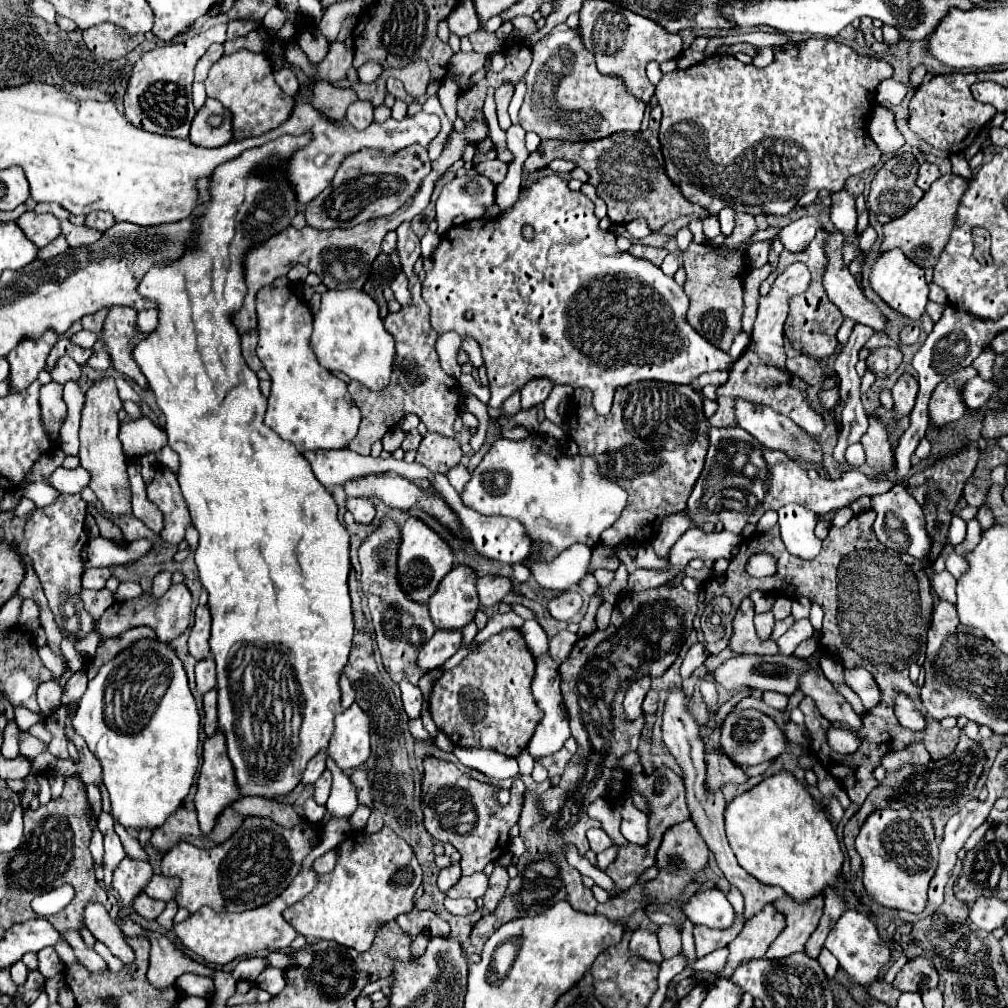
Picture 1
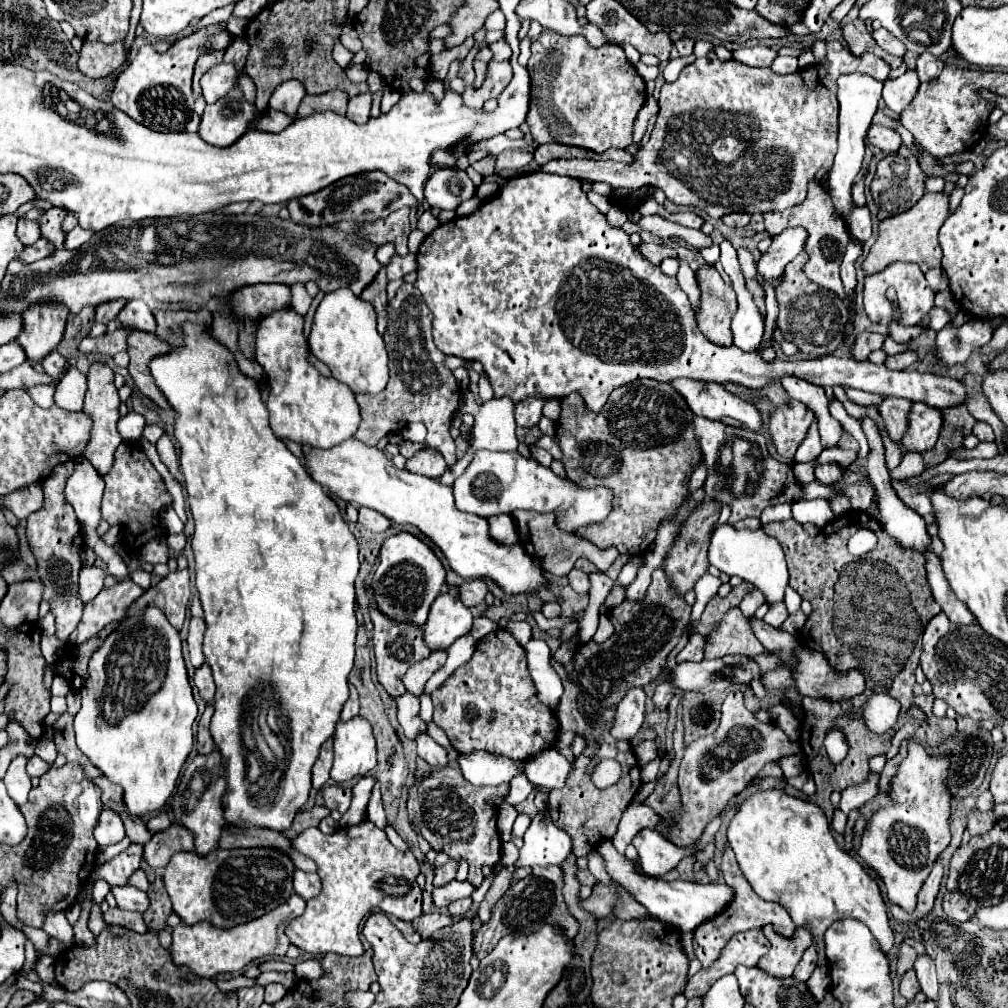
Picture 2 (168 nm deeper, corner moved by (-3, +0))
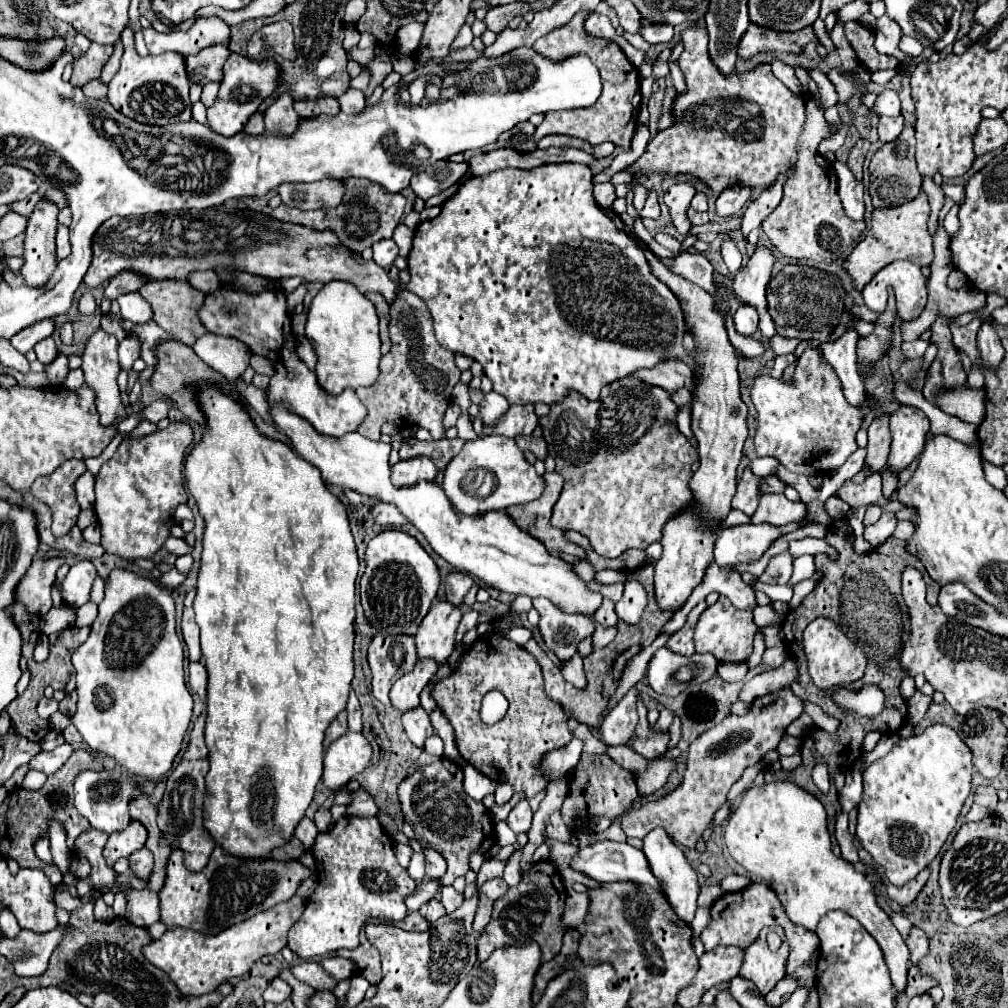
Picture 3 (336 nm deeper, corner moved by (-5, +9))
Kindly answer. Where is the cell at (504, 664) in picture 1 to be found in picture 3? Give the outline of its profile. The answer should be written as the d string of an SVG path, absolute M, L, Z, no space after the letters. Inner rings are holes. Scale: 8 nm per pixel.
M497 630L479 636L463 652L459 666L433 686L431 696L451 722L461 756L491 780L509 782L515 792L525 792L527 796L535 796L547 786L547 780L537 772L539 760L573 738L561 704L549 700L543 692L543 676L537 660ZM491 690L499 690L509 700L509 710L505 722L487 726L479 718L479 708L483 696Z

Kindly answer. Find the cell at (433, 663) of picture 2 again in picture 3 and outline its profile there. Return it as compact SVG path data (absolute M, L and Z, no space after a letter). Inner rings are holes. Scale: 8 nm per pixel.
M417 660L413 672L401 676L393 688L391 688L391 704L399 710L411 710L419 706L419 694L421 690L429 684L429 680L433 678L433 674L437 672L437 664L433 664L433 660Z

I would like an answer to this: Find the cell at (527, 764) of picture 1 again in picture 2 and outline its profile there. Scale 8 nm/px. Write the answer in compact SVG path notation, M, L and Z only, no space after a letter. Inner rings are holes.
M519 773L519 775L515 775L515 777L509 781L509 793L505 795L503 801L515 807L515 805L523 803L531 791L533 791L531 783L527 781L527 777L525 777L523 773Z

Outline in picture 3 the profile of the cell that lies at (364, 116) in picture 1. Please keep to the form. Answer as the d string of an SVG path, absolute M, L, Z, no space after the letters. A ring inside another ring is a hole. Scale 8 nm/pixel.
M347 90L341 98L339 98L339 104L341 104L341 112L345 114L357 114L361 112L367 104L365 104L365 94L361 90Z

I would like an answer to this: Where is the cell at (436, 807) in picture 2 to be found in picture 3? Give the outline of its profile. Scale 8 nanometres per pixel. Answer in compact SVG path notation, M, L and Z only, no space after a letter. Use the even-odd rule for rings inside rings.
M439 760L425 766L417 776L409 776L399 784L399 800L405 822L415 830L421 846L433 848L447 860L447 872L441 884L449 886L457 876L469 872L469 856L473 852L489 852L497 844L495 824L483 802L473 800L463 788L463 770L453 760Z

